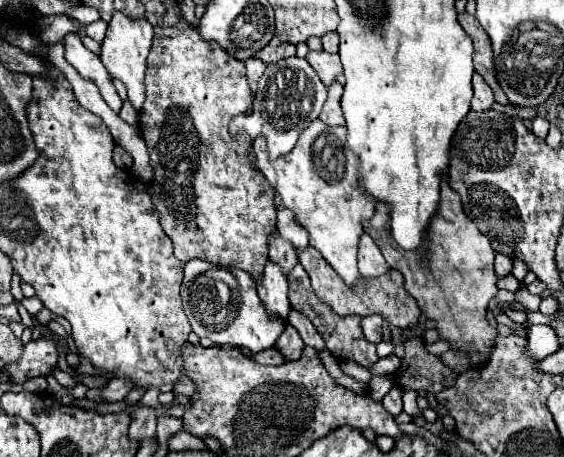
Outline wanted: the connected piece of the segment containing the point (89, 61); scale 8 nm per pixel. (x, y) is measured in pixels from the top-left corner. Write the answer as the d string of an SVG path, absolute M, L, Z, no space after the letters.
M67 33L67 35L65 35L65 59L79 71L79 75L81 75L83 79L93 81L93 83L99 87L99 91L101 91L105 103L107 103L115 113L119 113L119 109L121 109L121 99L119 99L119 95L117 95L115 87L113 87L113 81L111 81L107 69L103 67L99 55L91 53L89 49L83 47L81 39L79 39L75 33Z

